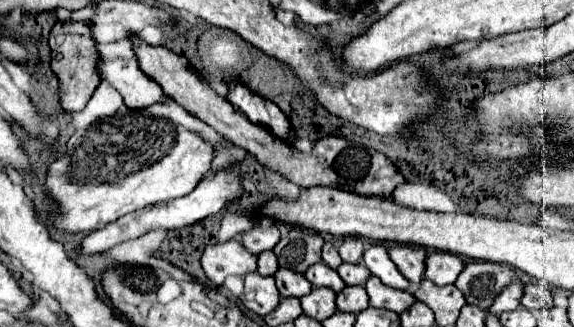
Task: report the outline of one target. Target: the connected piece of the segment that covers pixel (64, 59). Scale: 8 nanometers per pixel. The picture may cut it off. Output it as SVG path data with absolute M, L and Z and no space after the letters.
M57 21L55 27L51 29L49 47L51 47L51 57L53 57L51 67L61 83L61 105L69 113L81 111L91 99L97 85L101 83L101 77L97 73L99 53L95 47L91 25L87 21Z

